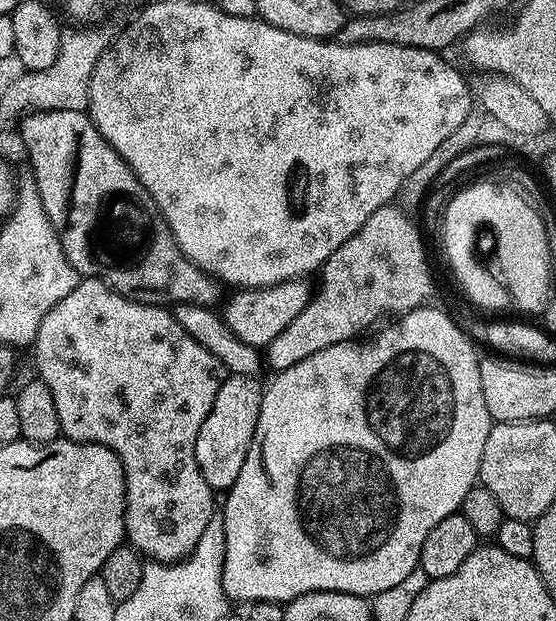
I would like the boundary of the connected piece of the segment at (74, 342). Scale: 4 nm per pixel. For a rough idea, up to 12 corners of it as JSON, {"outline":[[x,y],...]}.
{"outline":[[83,278],[33,343],[62,437],[114,450],[126,541],[181,562],[217,508],[225,377],[174,313]]}

